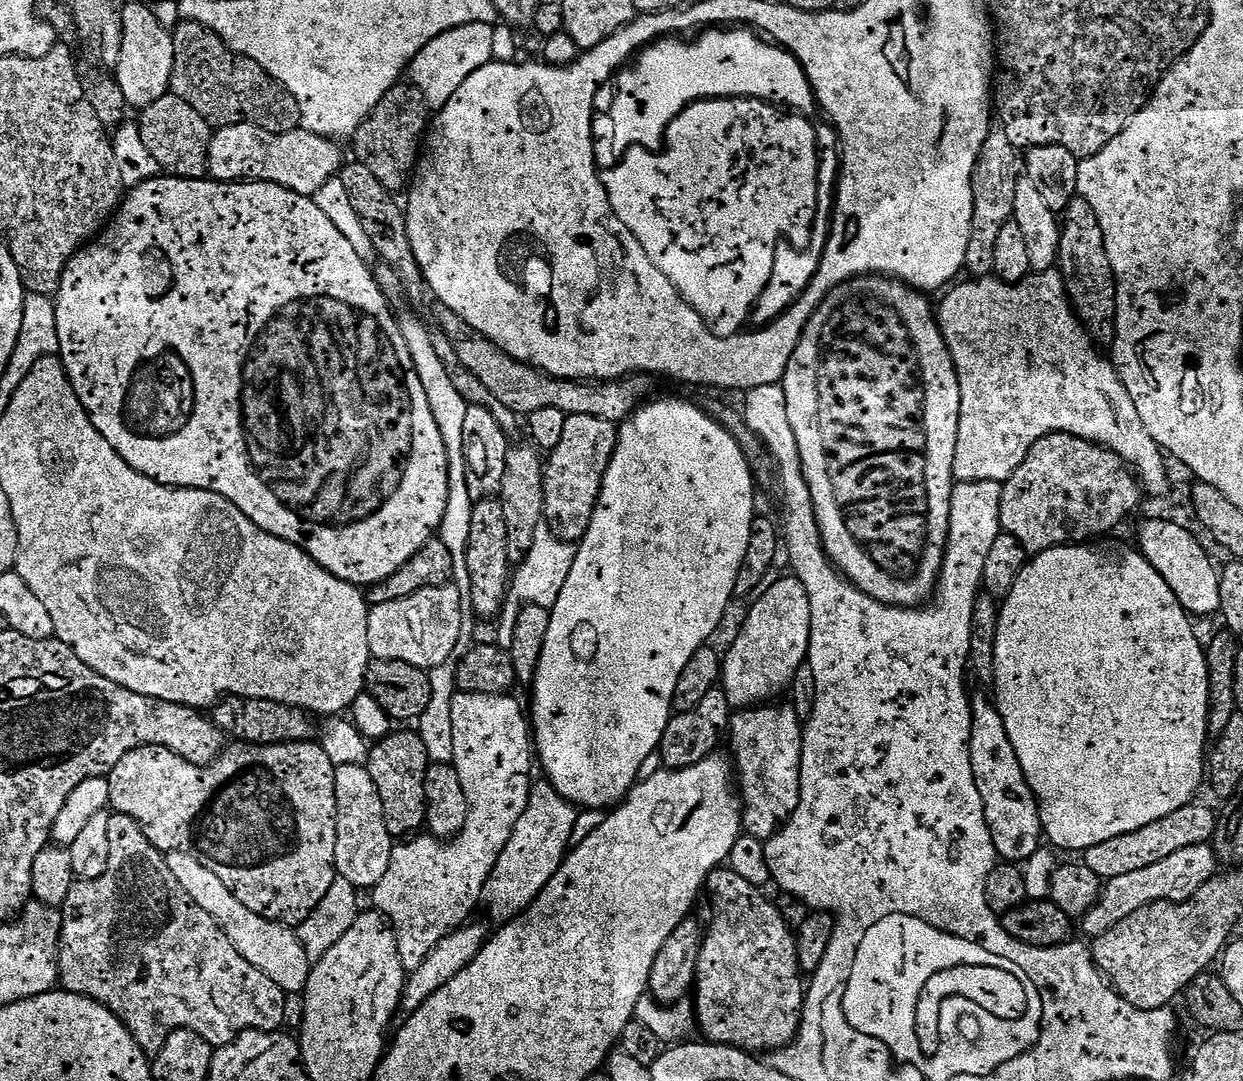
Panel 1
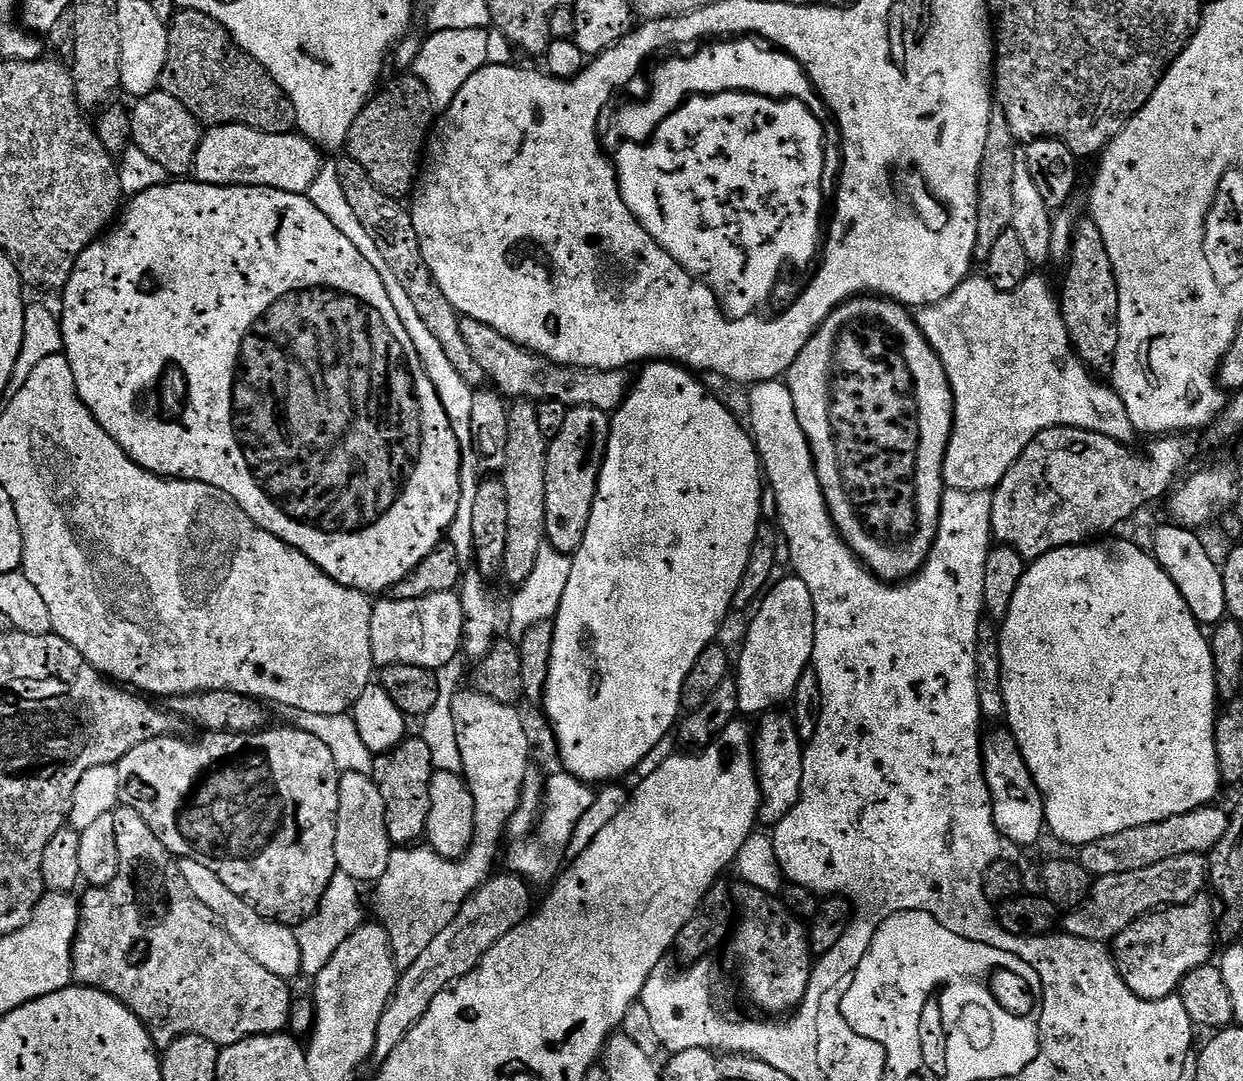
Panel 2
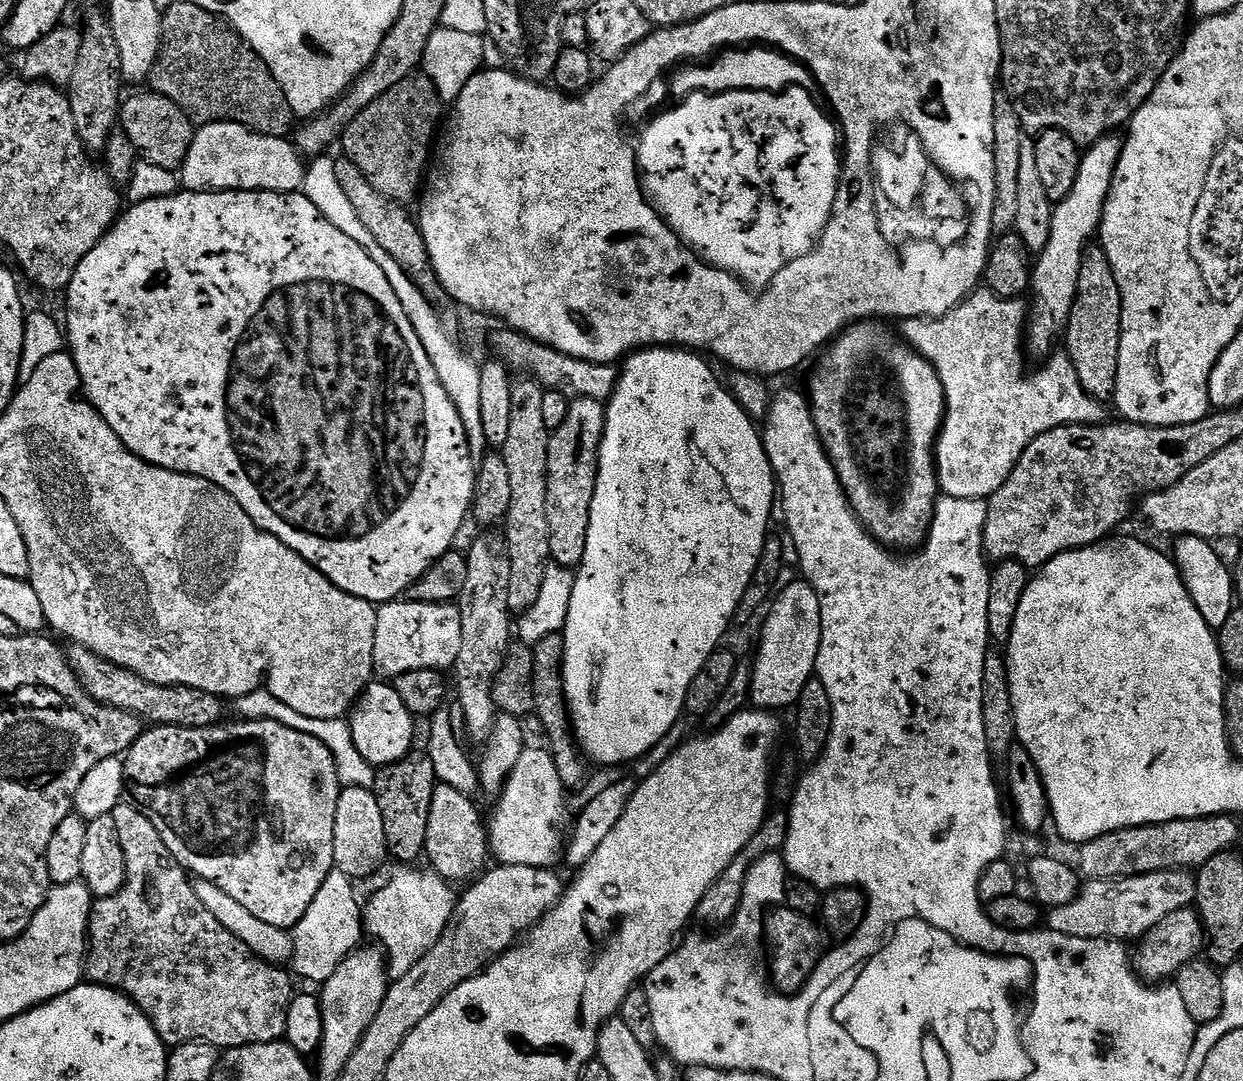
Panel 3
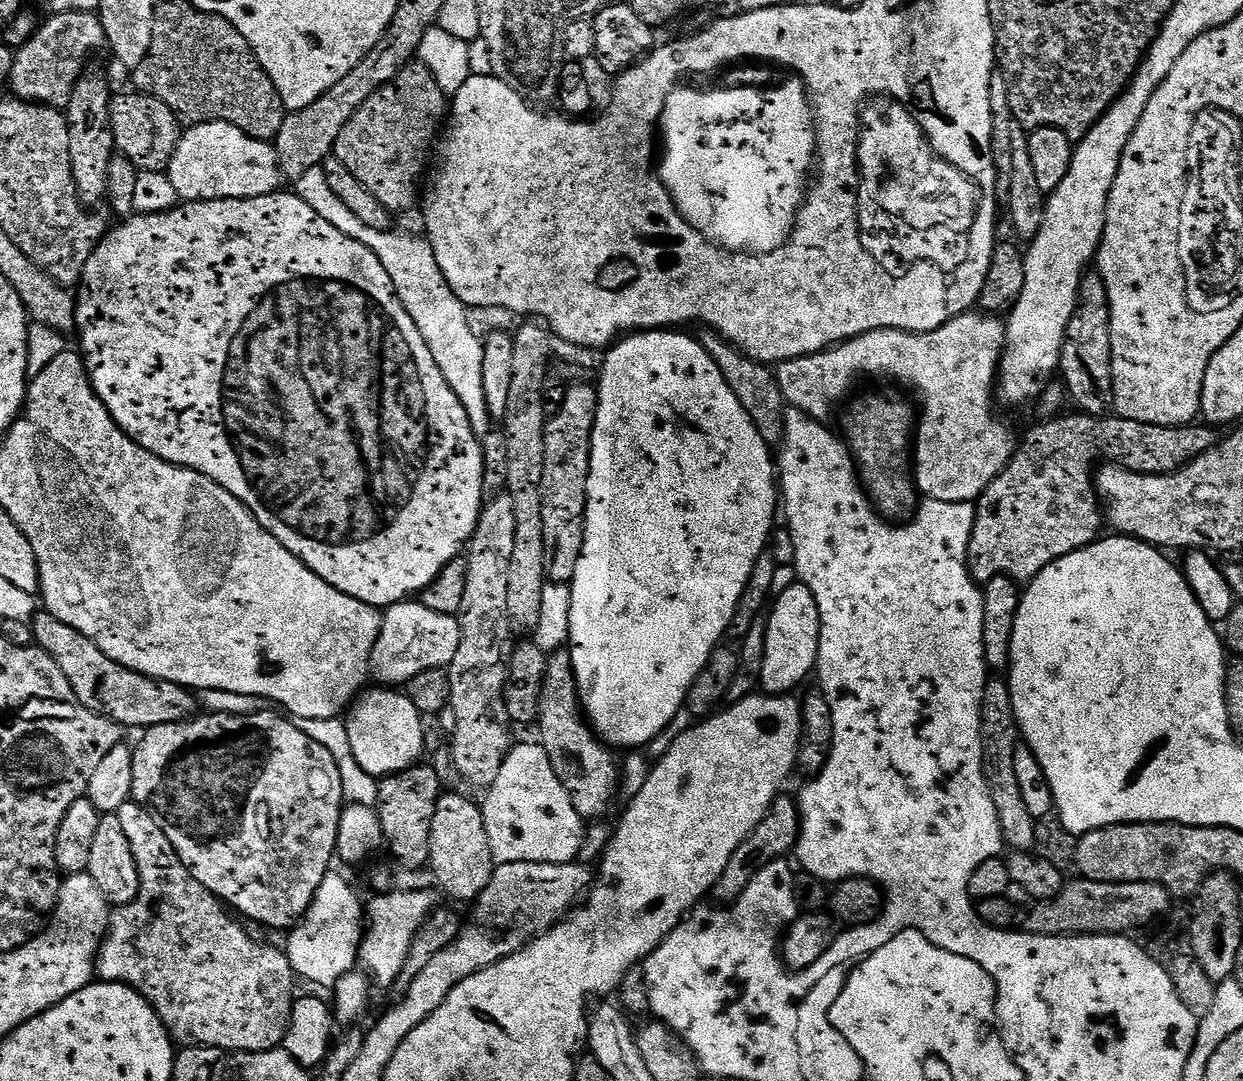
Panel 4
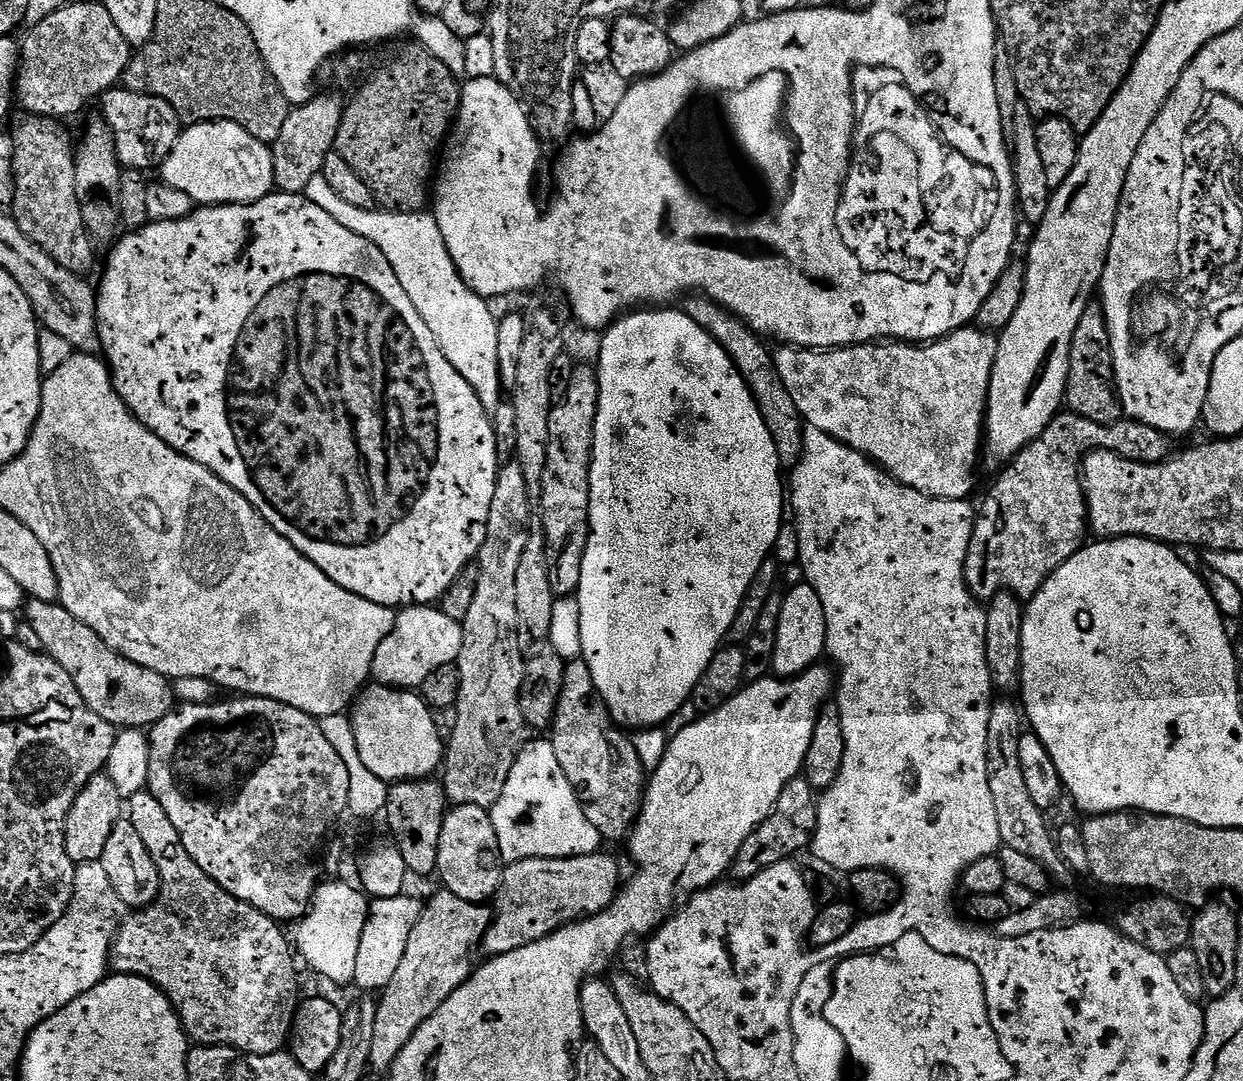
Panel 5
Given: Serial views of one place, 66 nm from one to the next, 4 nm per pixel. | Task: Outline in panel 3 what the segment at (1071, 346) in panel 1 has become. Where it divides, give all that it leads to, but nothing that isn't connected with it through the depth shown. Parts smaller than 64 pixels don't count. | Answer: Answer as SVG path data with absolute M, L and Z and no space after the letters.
M976 290L945 316L905 320L902 327L903 339L932 363L942 382L944 422L936 437L934 459L936 482L945 496L971 500L993 496L1034 438L1063 424L1105 423L1105 405L1082 390L1067 354L1049 355L1045 359L1049 360L1037 372L1024 376L1026 352L1022 347L1022 333L1026 328L1026 304L1023 299L1001 298L987 290Z

